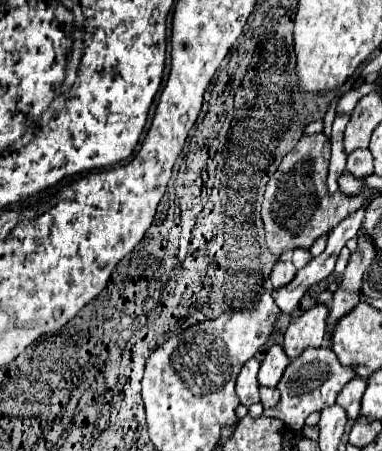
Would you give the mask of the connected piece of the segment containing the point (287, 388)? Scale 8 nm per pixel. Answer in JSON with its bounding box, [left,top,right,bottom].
[265,347,355,431]

